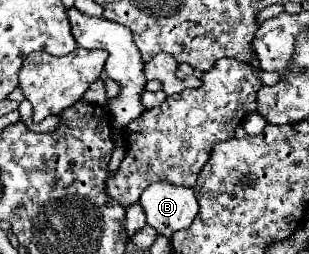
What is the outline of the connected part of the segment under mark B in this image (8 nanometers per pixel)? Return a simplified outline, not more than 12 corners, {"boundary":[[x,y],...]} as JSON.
{"boundary":[[150,184],[140,196],[146,222],[166,238],[198,214],[194,190]]}

